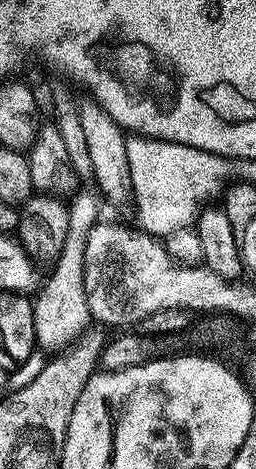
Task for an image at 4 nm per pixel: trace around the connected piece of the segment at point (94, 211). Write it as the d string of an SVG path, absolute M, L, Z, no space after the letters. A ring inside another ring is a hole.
M93 189L91 191L78 190L68 200L67 241L63 241L63 249L52 264L53 272L50 273L49 280L46 283L44 280L33 299L35 333L38 344L42 348L46 347L44 348L46 352L53 353L58 349L68 347L90 324L91 316L83 281L83 257L87 253L87 237L102 218L100 202L102 203L102 200L98 192Z

